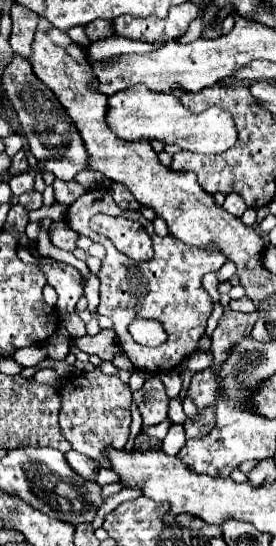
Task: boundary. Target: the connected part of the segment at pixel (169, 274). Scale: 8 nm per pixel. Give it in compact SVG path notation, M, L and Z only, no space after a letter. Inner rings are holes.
M88 189L84 195L80 195L68 207L68 217L66 217L68 225L78 235L86 235L92 241L102 243L106 249L106 257L102 259L102 269L98 271L98 279L100 279L98 315L106 315L112 319L120 347L124 349L124 353L128 355L128 359L132 361L132 365L136 369L146 371L146 373L170 371L170 369L178 367L188 355L192 355L196 351L196 341L204 333L206 321L214 309L212 297L202 287L202 277L208 271L218 271L224 265L226 257L214 245L200 249L194 245L186 245L184 241L180 241L172 235L166 235L166 237L156 235L154 227L148 219L144 219L142 215L122 211L112 199L104 201L104 195L106 195L104 191ZM98 211L102 211L106 215L122 215L122 217L130 217L130 219L140 221L144 225L144 229L148 231L148 235L152 237L154 257L148 261L132 261L124 253L120 253L108 237L94 235L92 229L88 229L88 219ZM142 317L144 319L156 319L162 323L162 327L168 335L168 339L162 345L146 347L146 345L138 345L132 339L132 335L128 333L128 325L134 319L142 319Z

